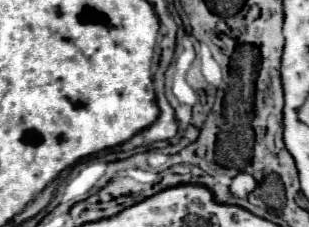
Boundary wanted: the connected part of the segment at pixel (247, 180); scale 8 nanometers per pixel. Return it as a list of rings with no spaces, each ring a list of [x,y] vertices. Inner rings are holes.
[[[239,173],[231,185],[229,185],[229,191],[233,197],[247,197],[253,189],[257,187],[257,181],[253,181],[253,177],[249,173]]]

